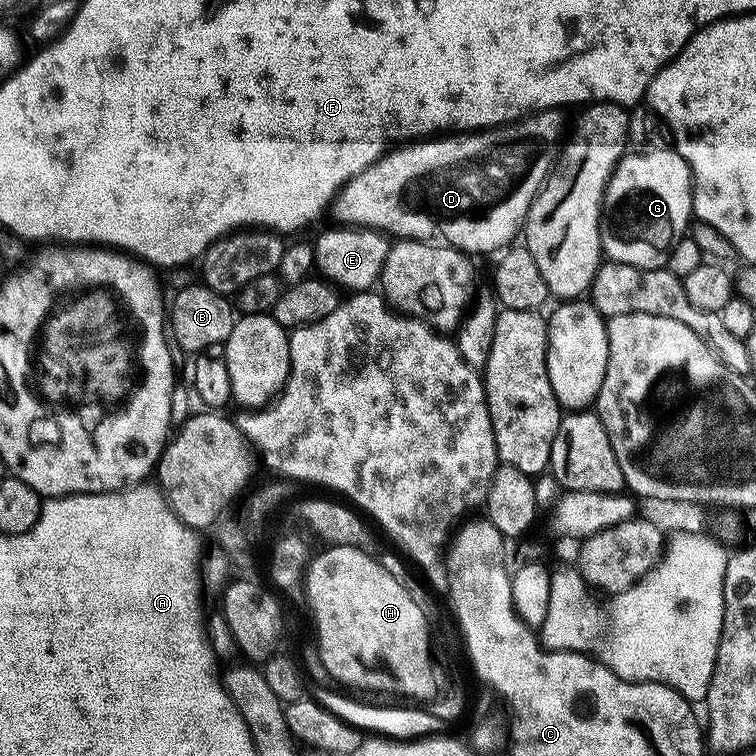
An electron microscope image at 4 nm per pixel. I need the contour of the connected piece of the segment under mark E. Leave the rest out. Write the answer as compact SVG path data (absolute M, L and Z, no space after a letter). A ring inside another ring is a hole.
M335 227L314 240L315 271L337 289L349 288L347 291L352 294L369 291L379 281L380 272L384 269L390 247L389 237L371 228Z

